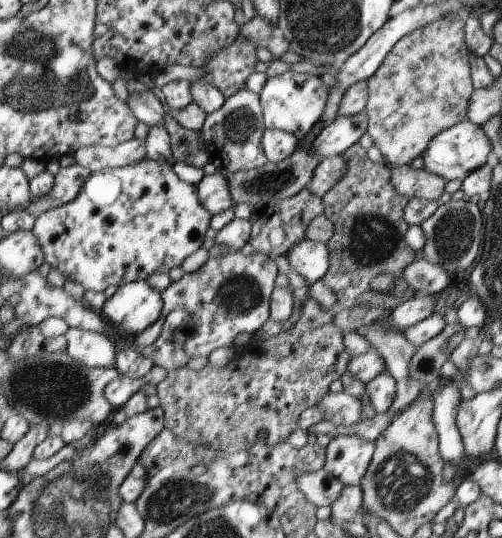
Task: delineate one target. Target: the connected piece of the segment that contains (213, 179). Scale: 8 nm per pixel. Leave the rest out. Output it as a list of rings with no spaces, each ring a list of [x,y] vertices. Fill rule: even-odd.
[[[215,170],[209,175],[203,174],[196,185],[196,194],[201,207],[209,215],[221,213],[233,206],[229,189],[227,189],[227,181],[220,170]]]

